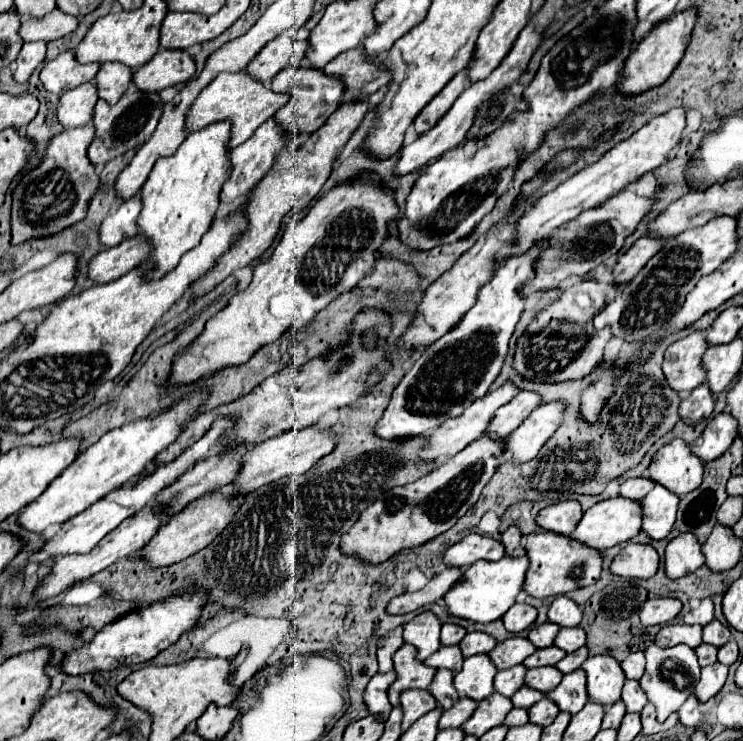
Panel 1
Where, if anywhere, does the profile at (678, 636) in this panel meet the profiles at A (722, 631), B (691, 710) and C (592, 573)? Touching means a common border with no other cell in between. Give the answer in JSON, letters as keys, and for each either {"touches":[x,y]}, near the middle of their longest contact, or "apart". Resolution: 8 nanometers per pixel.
{"A":{"touches":[702,634]},"B":"apart","C":"apart"}

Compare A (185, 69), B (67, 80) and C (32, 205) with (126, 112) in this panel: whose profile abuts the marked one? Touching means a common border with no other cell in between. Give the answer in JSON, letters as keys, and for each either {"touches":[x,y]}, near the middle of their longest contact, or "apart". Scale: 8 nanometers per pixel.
{"A":{"touches":[143,90]},"B":"apart","C":{"touches":[91,143]}}

